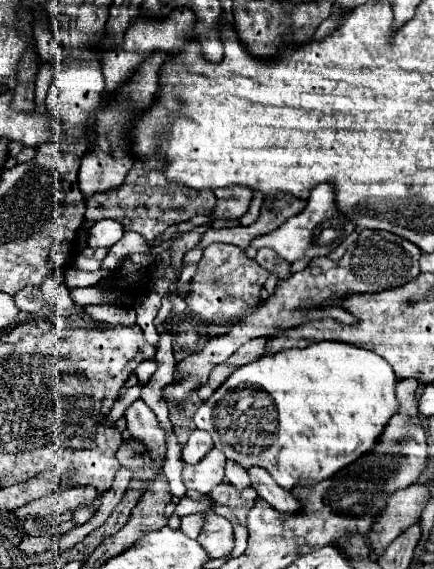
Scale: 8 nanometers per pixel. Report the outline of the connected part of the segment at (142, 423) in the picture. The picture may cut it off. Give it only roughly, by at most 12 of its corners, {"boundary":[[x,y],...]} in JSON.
{"boundary":[[142,400],[126,410],[130,436],[162,444],[164,434],[152,410]]}

